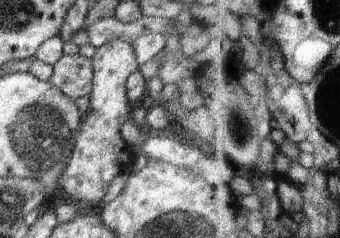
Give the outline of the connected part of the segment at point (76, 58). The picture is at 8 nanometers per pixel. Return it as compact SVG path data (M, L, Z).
M63 54L52 68L53 73L49 81L69 99L77 101L91 93L94 75L90 59L84 58L81 54Z

